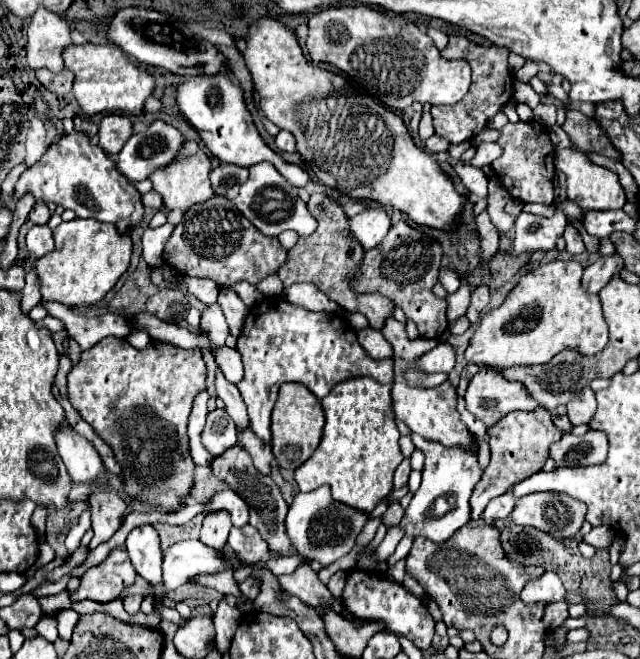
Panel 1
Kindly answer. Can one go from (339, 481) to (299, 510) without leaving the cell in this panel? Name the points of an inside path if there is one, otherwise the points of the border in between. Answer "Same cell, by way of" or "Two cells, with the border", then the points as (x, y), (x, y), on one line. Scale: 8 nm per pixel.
Two cells, with the border (297, 491), (307, 493), (321, 486), (329, 485), (333, 498), (343, 502), (343, 504), (347, 504), (347, 506), (352, 506), (369, 513)

